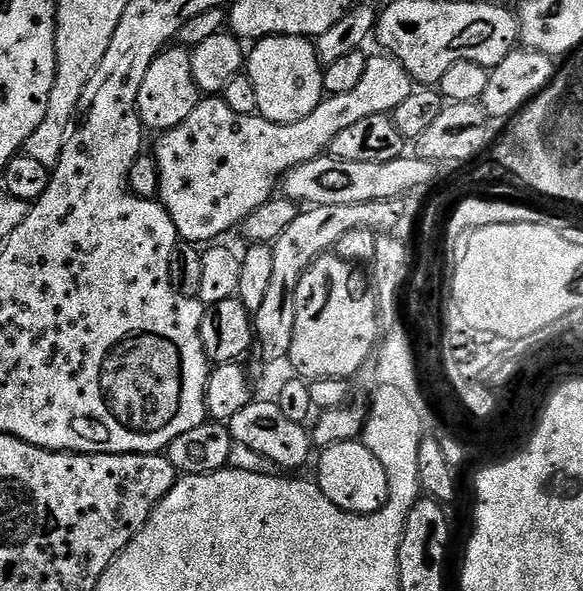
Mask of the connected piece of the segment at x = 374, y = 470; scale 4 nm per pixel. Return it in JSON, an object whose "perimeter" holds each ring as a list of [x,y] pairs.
{"perimeter":[[[351,441],[323,447],[318,459],[318,479],[316,485],[340,509],[357,515],[376,513],[388,501],[388,473],[386,463],[378,460],[373,446]]]}

